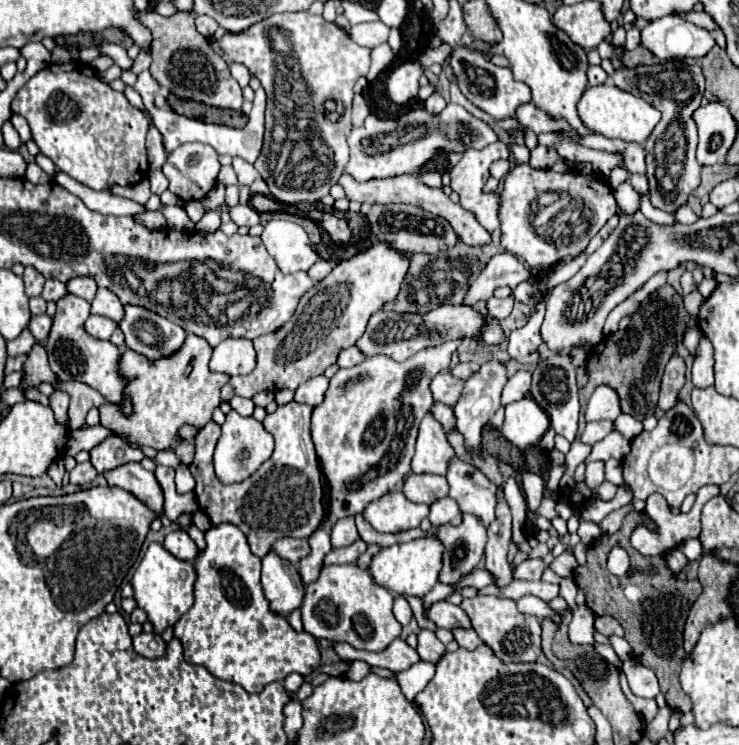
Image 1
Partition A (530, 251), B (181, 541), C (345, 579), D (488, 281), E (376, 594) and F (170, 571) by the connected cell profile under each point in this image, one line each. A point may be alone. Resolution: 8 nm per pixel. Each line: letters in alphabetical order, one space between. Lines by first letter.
A
B
C E
D
F

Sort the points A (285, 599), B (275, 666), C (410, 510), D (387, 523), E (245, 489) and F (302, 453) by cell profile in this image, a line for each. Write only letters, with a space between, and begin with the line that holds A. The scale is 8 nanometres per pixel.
A
B
C D
E F

